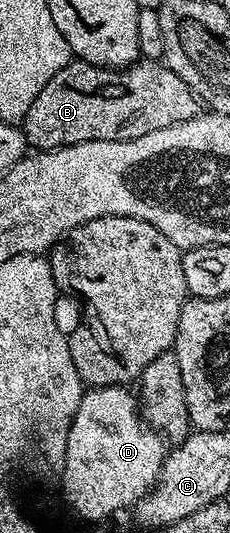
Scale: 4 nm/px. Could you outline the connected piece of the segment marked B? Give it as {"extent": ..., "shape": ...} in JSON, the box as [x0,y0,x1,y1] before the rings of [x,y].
{"extent":[23,58,199,151],"shape":[[[74,58],[66,67],[59,69],[47,85],[43,85],[39,97],[31,103],[23,120],[26,140],[34,143],[37,151],[54,151],[56,147],[79,145],[83,141],[127,141],[138,139],[147,133],[155,133],[155,129],[167,129],[171,125],[179,125],[183,121],[198,118],[199,100],[197,94],[164,62],[145,63],[138,61],[131,67],[114,69],[85,63]]]}

